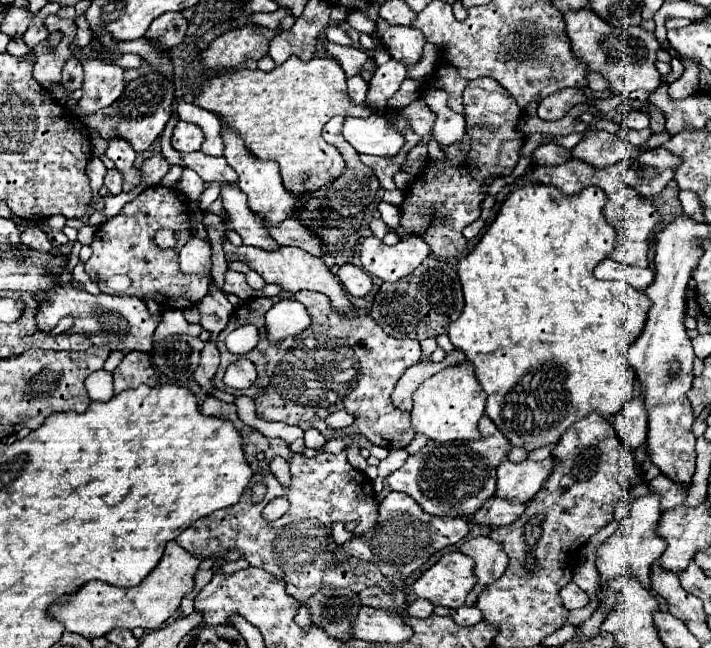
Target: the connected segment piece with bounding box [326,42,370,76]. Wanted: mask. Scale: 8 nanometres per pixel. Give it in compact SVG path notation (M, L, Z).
M326 42L326 50L340 62L342 70L346 72L346 76L360 74L362 68L366 66L366 62L370 60L366 52L362 52L358 48L352 48L352 46L340 46L340 44Z

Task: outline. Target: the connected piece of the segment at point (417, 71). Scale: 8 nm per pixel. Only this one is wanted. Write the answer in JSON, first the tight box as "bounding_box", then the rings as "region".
{"bounding_box":[408,44,440,80],"region":[[[426,44],[424,50],[422,50],[420,62],[408,68],[408,78],[412,78],[412,80],[424,80],[424,78],[428,78],[434,72],[434,68],[438,66],[438,58],[440,58],[438,48],[434,44]]]}

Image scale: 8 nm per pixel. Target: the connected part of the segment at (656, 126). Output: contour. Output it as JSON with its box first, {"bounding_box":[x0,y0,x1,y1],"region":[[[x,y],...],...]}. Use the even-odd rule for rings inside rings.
{"bounding_box":[648,104,664,132],"region":[[[648,104],[648,116],[650,116],[650,130],[660,132],[664,128],[664,116],[652,104]]]}

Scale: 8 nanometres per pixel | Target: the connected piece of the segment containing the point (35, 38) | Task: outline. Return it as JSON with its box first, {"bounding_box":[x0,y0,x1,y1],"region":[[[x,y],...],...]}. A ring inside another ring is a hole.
{"bounding_box":[22,20,48,58],"region":[[[36,20],[34,24],[30,24],[30,28],[26,30],[26,34],[22,34],[22,40],[24,40],[26,46],[30,48],[28,54],[24,54],[22,58],[34,58],[34,46],[38,46],[42,40],[48,38],[48,32],[42,28],[42,24],[44,24],[44,22]]]}

